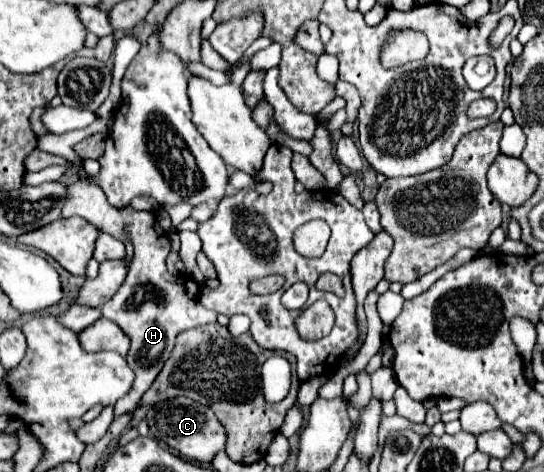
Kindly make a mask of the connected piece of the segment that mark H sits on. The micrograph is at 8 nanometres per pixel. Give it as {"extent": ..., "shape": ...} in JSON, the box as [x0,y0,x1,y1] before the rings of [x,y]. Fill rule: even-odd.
{"extent":[37,118,217,415],"shape":[[[98,118],[89,127],[71,131],[61,137],[55,137],[55,135],[39,137],[37,147],[47,153],[63,155],[65,159],[71,159],[77,167],[79,181],[69,185],[69,189],[67,189],[67,203],[63,207],[63,217],[73,217],[73,215],[83,217],[85,221],[93,223],[99,231],[115,235],[115,239],[119,239],[119,241],[123,241],[125,237],[129,237],[133,241],[135,259],[129,267],[127,279],[119,287],[117,295],[113,295],[113,299],[109,299],[101,307],[103,317],[115,321],[123,329],[123,333],[131,339],[131,347],[129,347],[129,353],[125,359],[127,359],[129,367],[135,371],[135,383],[133,383],[131,391],[123,399],[119,399],[119,403],[115,403],[115,415],[123,415],[127,411],[137,409],[139,399],[151,387],[151,383],[163,369],[167,357],[171,355],[177,335],[185,329],[193,329],[193,327],[207,325],[207,323],[217,323],[217,313],[211,309],[205,309],[199,303],[199,285],[193,279],[177,277],[167,271],[165,261],[169,255],[169,237],[159,227],[155,213],[137,211],[131,207],[123,207],[123,209],[111,207],[103,195],[103,189],[97,183],[89,181],[89,173],[83,169],[83,165],[79,163],[79,157],[75,155],[75,145],[93,133],[109,131],[109,127],[112,125],[113,119]]]}

